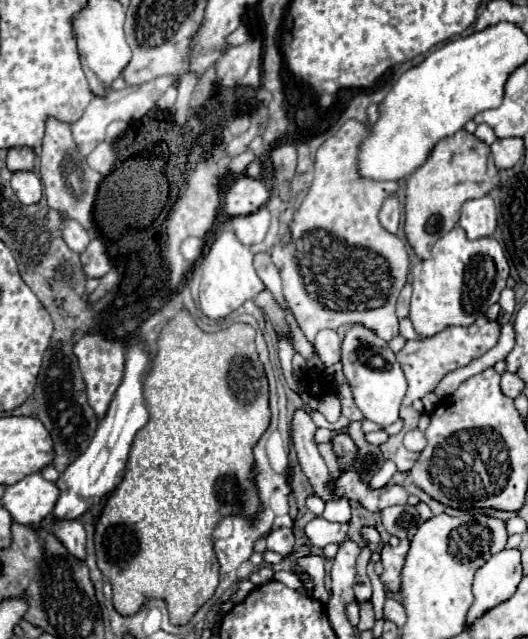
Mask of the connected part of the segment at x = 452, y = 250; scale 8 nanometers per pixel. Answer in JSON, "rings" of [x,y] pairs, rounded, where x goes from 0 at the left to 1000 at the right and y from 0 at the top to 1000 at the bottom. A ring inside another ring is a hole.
{"rings":[[[860,355],[852,365],[845,365],[837,374],[826,377],[818,387],[818,402],[792,408],[780,418],[780,471],[777,471],[777,502],[792,524],[814,527],[837,518],[848,509],[894,509],[909,493],[924,487],[943,468],[951,452],[958,449],[958,440],[966,433],[966,415],[955,399],[955,390],[936,371],[917,371],[890,377],[883,374],[883,365],[875,355]]]}

